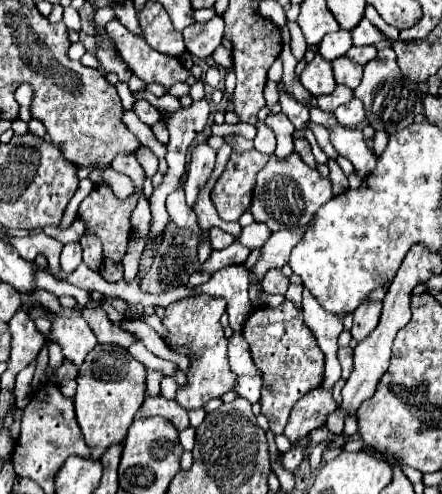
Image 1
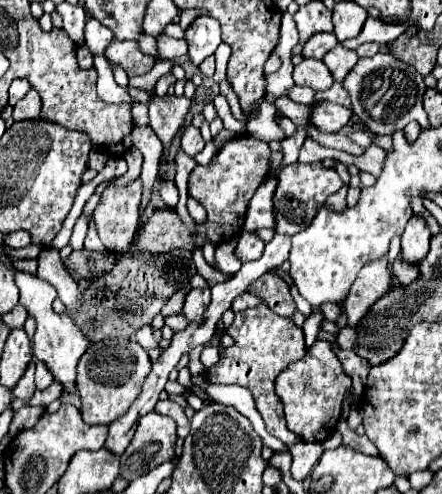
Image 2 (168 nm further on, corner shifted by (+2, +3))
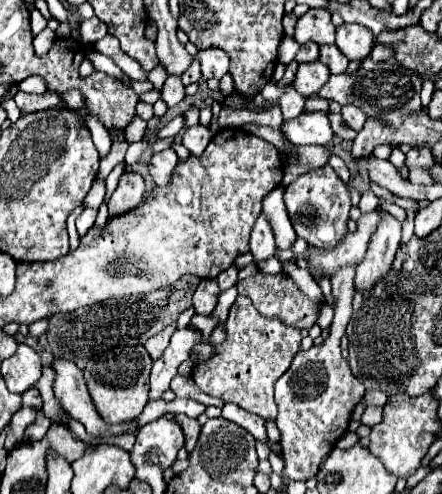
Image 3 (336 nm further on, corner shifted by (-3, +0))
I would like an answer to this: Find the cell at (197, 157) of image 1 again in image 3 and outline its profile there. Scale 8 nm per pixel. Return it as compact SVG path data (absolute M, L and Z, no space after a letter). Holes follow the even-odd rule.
M192 126L192 128L188 128L186 130L186 134L182 136L182 144L194 154L194 156L198 156L198 154L202 154L204 150L206 150L206 146L210 144L210 138L212 138L214 134L208 130L208 128L204 128L204 126Z

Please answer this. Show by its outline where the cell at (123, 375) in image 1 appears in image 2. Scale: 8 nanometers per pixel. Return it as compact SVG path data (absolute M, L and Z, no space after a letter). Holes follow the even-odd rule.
M113 339L89 345L77 365L77 391L83 401L83 421L87 425L109 425L111 421L125 415L137 397L137 391L141 391L141 383L145 381L149 367L151 361L147 351L133 339L123 343Z

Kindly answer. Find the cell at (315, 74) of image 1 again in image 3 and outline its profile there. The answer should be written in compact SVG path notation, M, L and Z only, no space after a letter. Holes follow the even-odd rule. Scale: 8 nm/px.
M316 60L316 62L298 66L298 74L294 78L294 88L302 96L310 96L310 94L318 92L328 80L330 80L330 70L326 70L326 66L320 60Z

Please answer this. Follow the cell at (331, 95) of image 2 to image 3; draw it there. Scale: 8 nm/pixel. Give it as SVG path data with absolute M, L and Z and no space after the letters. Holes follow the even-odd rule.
M350 104L342 106L342 118L344 118L344 120L348 122L348 126L350 126L352 130L356 130L356 132L360 132L362 126L364 126L364 122L366 122L366 114L364 114L358 106L350 106Z

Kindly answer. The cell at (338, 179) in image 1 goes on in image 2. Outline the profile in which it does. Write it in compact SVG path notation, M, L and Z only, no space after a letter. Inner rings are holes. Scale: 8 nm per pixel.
M343 185L343 187L335 194L329 196L326 199L327 207L335 212L342 212L346 209L346 195L348 192L348 186Z

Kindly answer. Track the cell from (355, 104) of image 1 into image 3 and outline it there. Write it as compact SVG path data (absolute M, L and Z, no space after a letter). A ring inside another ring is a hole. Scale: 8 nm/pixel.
M310 112L300 114L298 118L284 122L282 132L292 144L304 146L304 144L320 144L328 146L334 138L332 124L328 120L328 112Z

